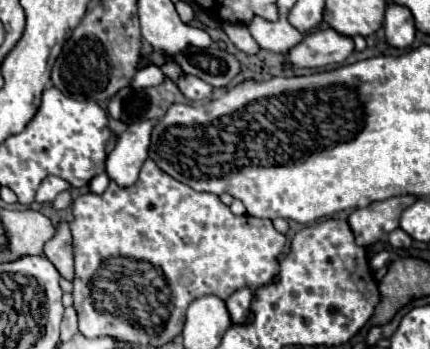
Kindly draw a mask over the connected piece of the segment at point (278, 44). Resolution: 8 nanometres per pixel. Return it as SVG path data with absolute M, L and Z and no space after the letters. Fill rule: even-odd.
M253 18L247 28L263 50L269 50L275 54L287 54L295 44L299 44L299 40L303 40L303 34L297 32L285 18L277 22Z

